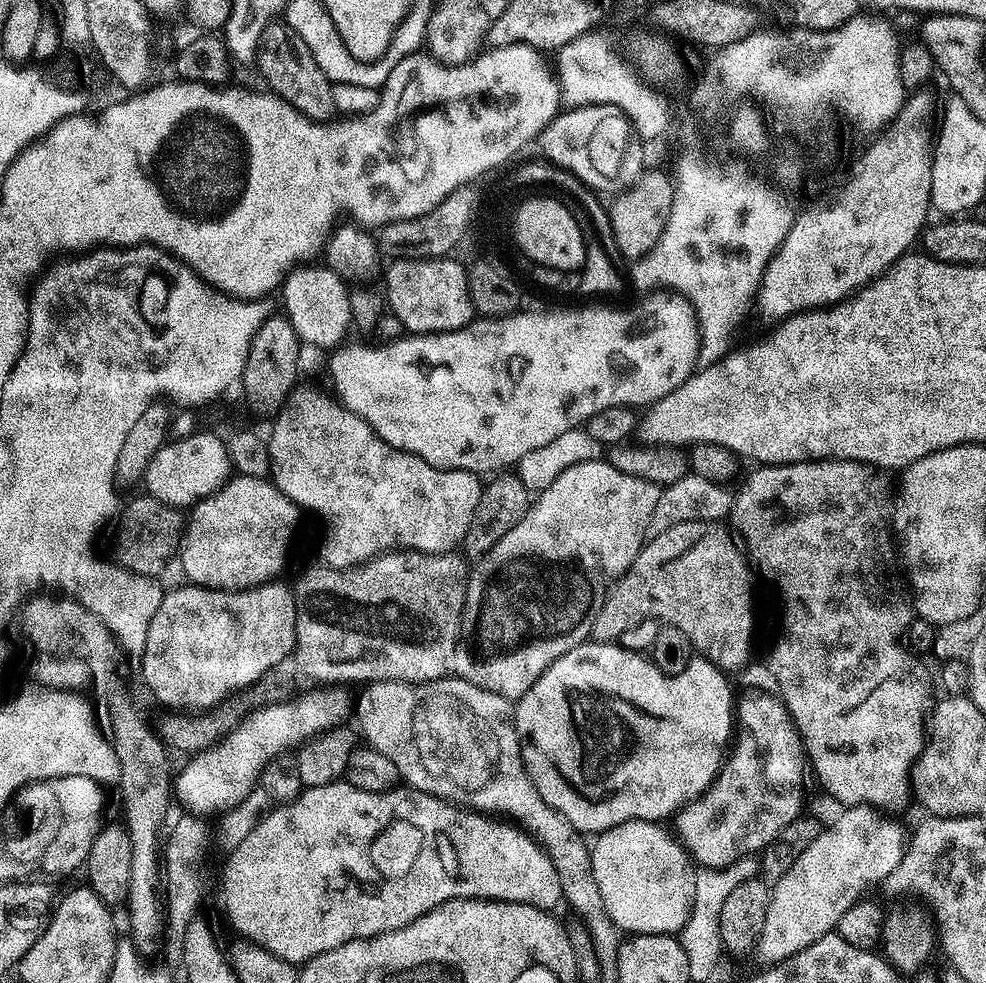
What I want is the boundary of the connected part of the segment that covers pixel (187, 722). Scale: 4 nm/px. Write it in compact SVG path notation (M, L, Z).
M281 663L266 670L257 681L228 696L215 710L204 710L199 714L172 714L176 716L162 717L160 728L158 727L160 739L173 753L195 754L206 751L219 740L224 739L233 728L238 727L240 721L250 713L260 711L267 704L282 704L285 700L293 699L294 693L297 691L296 676L298 677L298 672L295 667L292 667L293 669L286 667Z

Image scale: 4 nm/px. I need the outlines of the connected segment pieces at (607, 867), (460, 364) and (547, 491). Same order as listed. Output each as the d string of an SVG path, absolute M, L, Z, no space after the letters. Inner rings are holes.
M631 820L599 833L595 837L596 844L594 840L591 845L592 873L594 882L598 882L598 890L602 890L606 914L610 914L612 921L625 933L646 935L679 933L680 927L686 922L688 911L692 909L697 869L684 845L669 829L668 832L664 826L651 820Z
M656 290L643 299L641 304L632 304L629 308L603 308L600 305L603 303L592 302L589 308L556 308L553 312L517 310L511 316L473 319L472 323L456 332L405 334L400 340L381 343L381 348L367 348L364 344L341 347L331 353L332 361L328 364L332 371L332 384L336 387L335 395L344 407L361 416L390 446L412 452L418 458L430 462L430 466L496 474L516 466L528 451L546 446L560 434L579 429L590 417L598 414L598 410L606 410L610 406L624 406L633 410L639 409L639 404L651 406L688 380L697 367L696 355L700 352L700 324L692 304L685 296L671 290Z
M604 458L572 465L563 470L562 474L554 479L554 482L546 486L529 503L526 515L514 527L506 530L506 534L502 534L500 541L488 551L487 559L496 560L496 573L493 574L492 581L484 588L484 605L481 606L480 617L476 620L476 661L465 666L464 672L462 672L463 679L469 680L474 686L482 686L494 694L505 696L507 700L515 702L526 694L526 690L530 690L530 686L534 686L534 682L538 682L540 675L555 660L562 658L562 654L585 643L593 635L593 621L590 618L594 617L603 606L610 589L631 567L638 558L640 549L646 543L648 524L652 520L654 506L658 506L661 491L661 485L646 482L642 478L630 474L622 474L622 470L618 470Z

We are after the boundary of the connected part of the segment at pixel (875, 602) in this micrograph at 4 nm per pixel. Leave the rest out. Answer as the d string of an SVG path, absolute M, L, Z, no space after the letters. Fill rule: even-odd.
M831 458L805 460L799 464L760 466L755 470L757 472L749 478L748 485L740 493L735 493L730 524L738 533L739 539L744 539L743 547L748 552L752 551L750 556L759 575L762 574L766 579L773 580L777 590L780 591L780 600L784 603L784 625L780 628L780 637L777 638L772 653L766 657L766 663L776 679L778 695L787 706L792 721L796 724L796 729L800 731L800 739L804 741L804 744L816 744L816 748L820 748L820 740L816 740L816 728L828 728L828 724L832 724L832 708L854 708L856 700L864 700L864 696L860 696L860 680L864 680L864 656L868 656L868 652L896 652L896 656L904 656L908 650L906 647L900 652L904 646L902 643L904 629L909 626L911 620L914 620L914 604L903 577L900 578L893 567L892 556L896 554L892 531L892 514L895 508L894 484L893 481L892 484L888 481L887 471L858 460L833 460Z

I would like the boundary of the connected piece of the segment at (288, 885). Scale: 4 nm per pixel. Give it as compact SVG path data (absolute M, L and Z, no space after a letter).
M346 782L304 788L299 798L292 803L273 807L256 823L254 830L250 830L250 834L242 838L239 846L227 853L227 856L224 877L220 880L220 892L224 895L224 912L228 915L233 930L240 935L237 937L243 938L247 943L256 944L270 954L297 966L303 966L318 954L334 950L351 940L368 940L371 936L401 928L416 920L423 912L428 912L429 909L444 903L445 900L465 898L509 900L545 910L555 909L555 904L561 903L562 900L558 870L554 870L552 860L544 849L515 823L501 822L491 815L481 814L475 810L462 810L461 805L452 803L451 799L441 798L431 791L418 792L407 786L397 786L391 788L389 792L358 790Z

